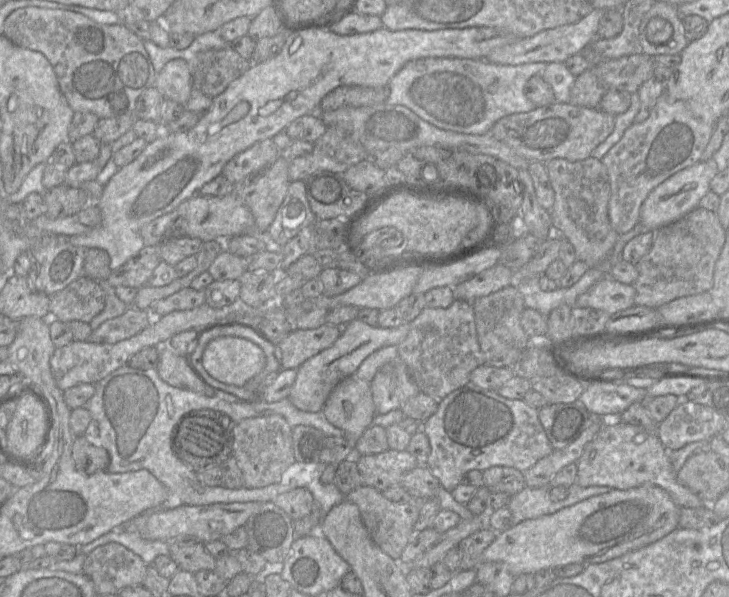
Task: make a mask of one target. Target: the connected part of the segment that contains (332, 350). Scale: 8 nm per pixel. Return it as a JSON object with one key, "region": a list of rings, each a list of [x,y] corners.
{"region":[[[356,318],[342,328],[340,337],[335,343],[307,359],[298,369],[295,382],[288,399],[298,409],[306,412],[319,412],[333,389],[345,378],[354,374],[360,364],[376,350],[390,345],[399,345],[407,336],[409,323],[398,327],[373,327]]]}

